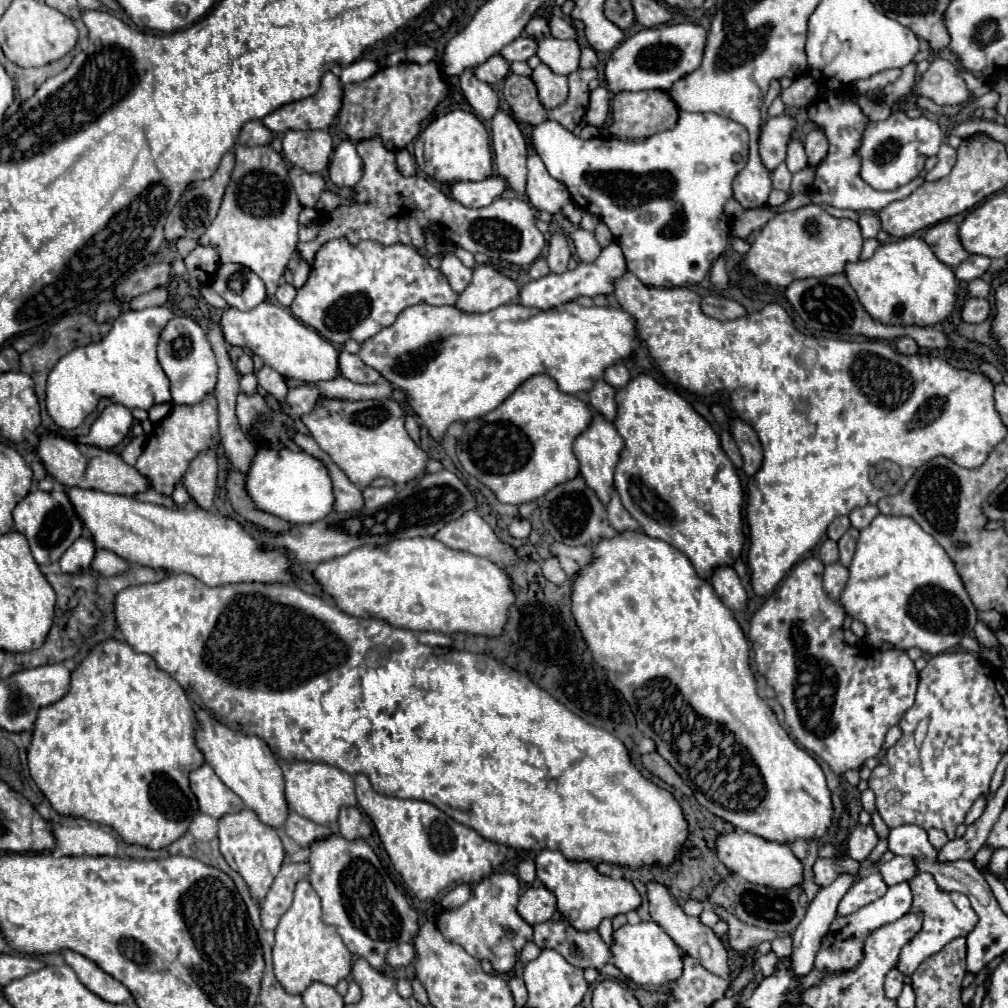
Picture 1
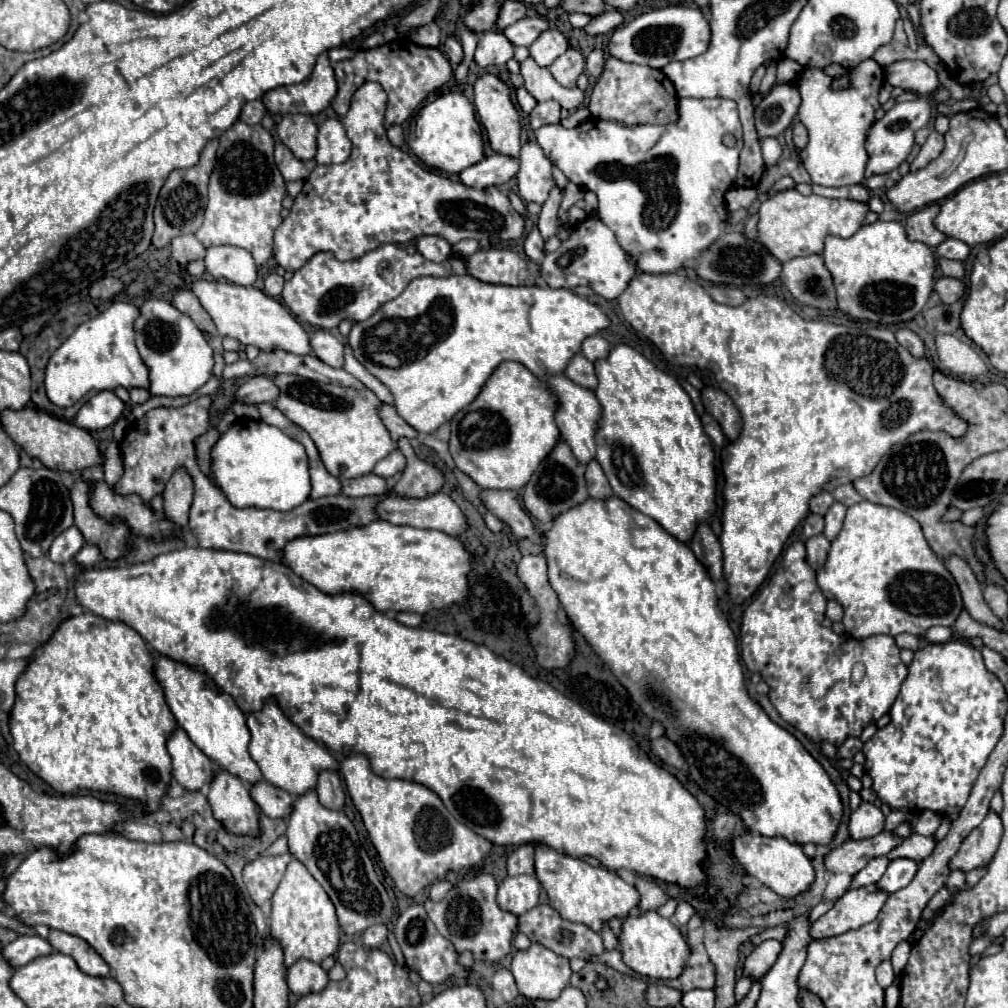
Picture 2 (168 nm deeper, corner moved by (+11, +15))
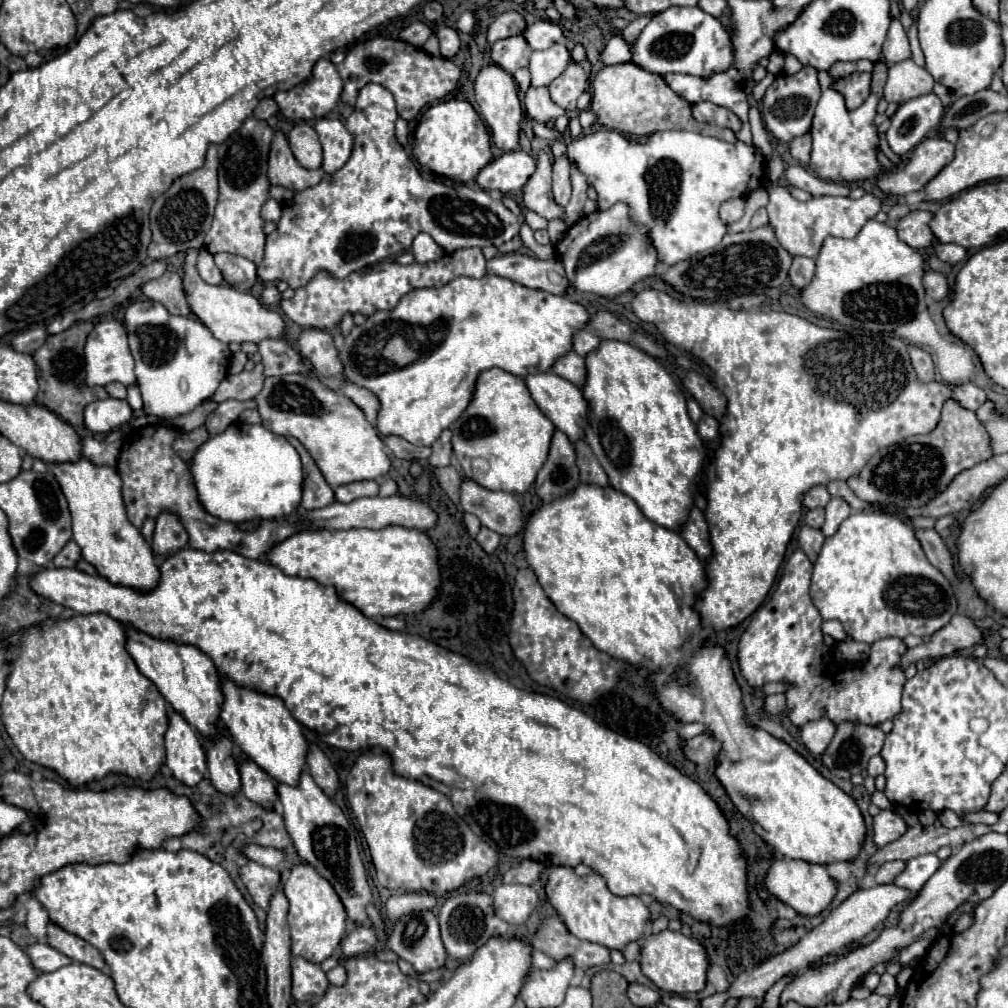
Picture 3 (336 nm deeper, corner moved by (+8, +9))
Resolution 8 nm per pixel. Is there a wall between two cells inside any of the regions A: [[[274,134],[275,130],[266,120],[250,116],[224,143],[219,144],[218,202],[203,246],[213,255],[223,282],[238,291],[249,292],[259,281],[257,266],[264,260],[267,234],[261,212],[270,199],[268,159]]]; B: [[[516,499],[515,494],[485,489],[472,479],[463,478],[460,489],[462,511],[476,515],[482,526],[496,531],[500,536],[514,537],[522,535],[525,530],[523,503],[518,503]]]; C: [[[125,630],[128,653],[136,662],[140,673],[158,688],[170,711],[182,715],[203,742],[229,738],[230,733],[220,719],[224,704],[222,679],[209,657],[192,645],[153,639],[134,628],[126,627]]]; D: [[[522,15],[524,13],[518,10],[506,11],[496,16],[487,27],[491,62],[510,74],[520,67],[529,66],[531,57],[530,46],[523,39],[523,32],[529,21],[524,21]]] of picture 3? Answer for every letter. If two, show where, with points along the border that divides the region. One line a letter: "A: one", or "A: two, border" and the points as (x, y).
A: two, border (213, 256), (217, 252), (227, 251), (245, 256), (257, 265)
B: one
C: one
D: two, border (522, 34), (501, 38), (491, 44)

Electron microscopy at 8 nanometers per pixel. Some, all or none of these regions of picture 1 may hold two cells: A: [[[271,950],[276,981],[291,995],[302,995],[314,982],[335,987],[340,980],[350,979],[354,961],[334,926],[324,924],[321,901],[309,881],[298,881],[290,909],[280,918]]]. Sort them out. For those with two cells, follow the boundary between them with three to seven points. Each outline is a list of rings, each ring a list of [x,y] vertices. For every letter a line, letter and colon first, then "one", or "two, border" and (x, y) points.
A: one

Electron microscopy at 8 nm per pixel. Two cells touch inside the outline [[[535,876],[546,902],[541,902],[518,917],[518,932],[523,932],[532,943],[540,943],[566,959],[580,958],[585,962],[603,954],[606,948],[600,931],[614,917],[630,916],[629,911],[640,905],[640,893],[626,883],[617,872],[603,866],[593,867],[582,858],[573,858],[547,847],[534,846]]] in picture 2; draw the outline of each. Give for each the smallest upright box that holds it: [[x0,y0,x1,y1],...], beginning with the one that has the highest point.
[[534,846,640,933],[518,902,606,962]]

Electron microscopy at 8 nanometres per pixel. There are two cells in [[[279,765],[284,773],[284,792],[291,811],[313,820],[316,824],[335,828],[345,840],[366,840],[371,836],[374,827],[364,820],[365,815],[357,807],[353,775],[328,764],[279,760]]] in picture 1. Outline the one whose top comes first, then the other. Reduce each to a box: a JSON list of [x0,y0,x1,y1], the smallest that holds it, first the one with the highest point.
[[279,760,357,828],[335,807,374,840]]

